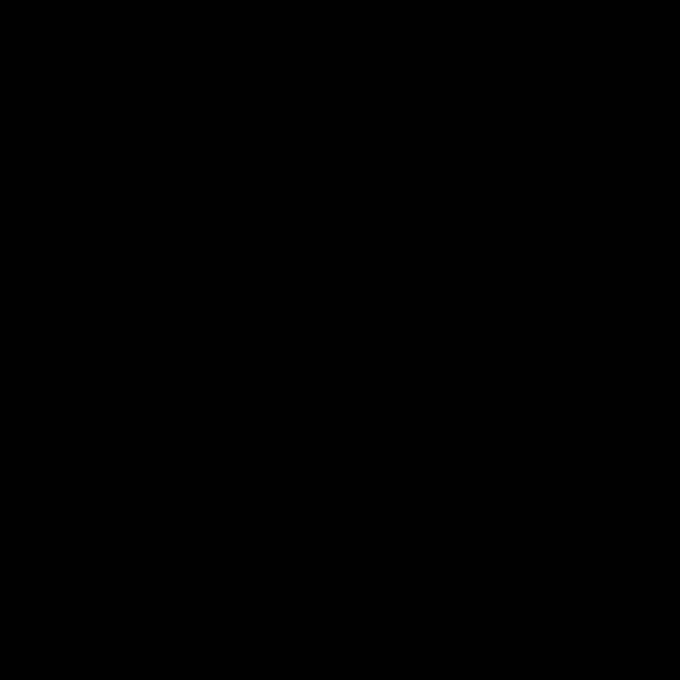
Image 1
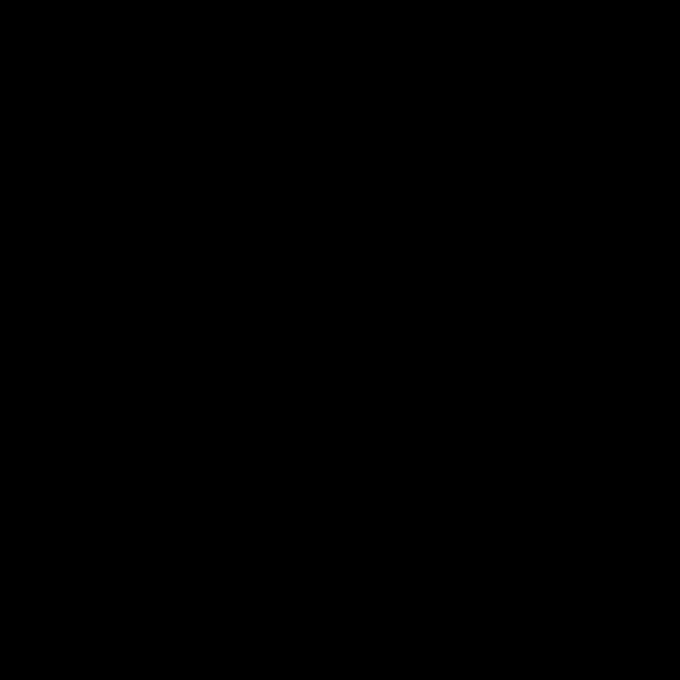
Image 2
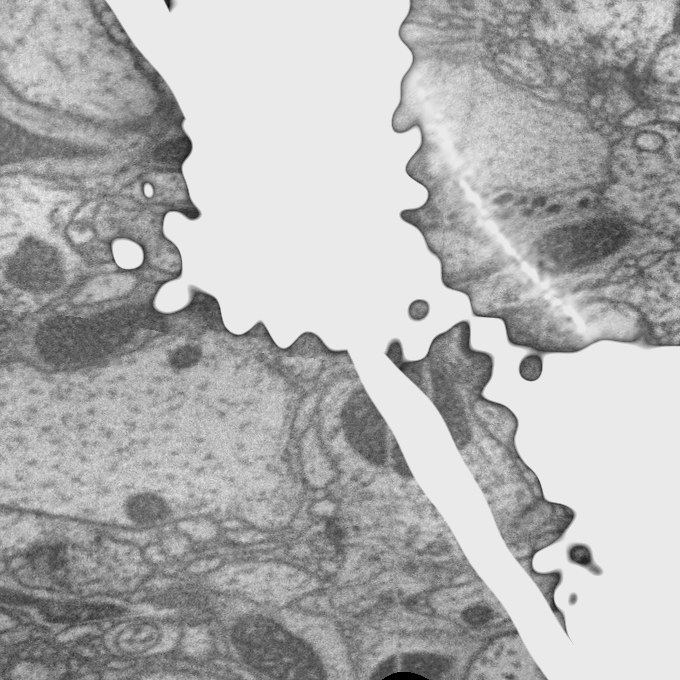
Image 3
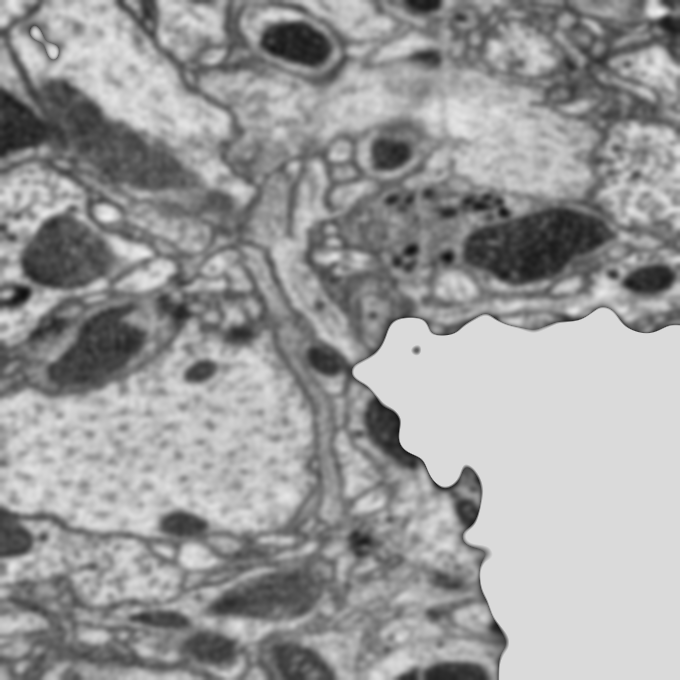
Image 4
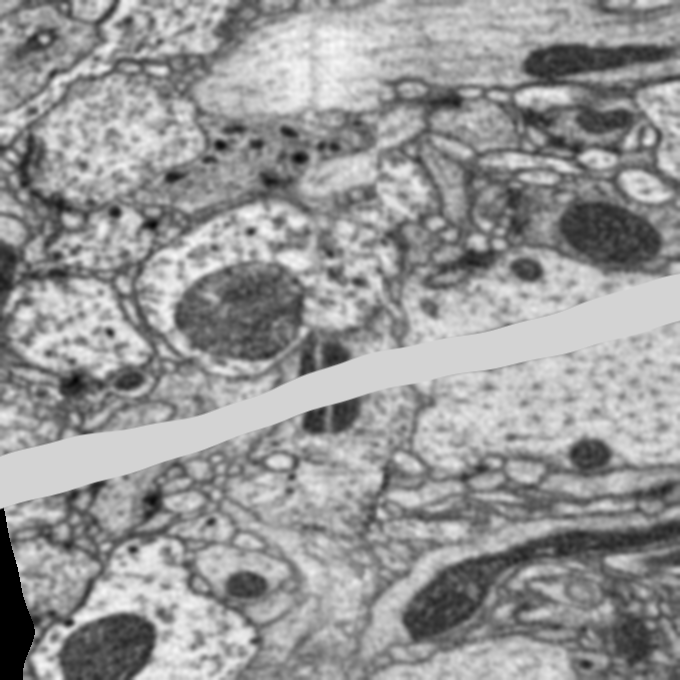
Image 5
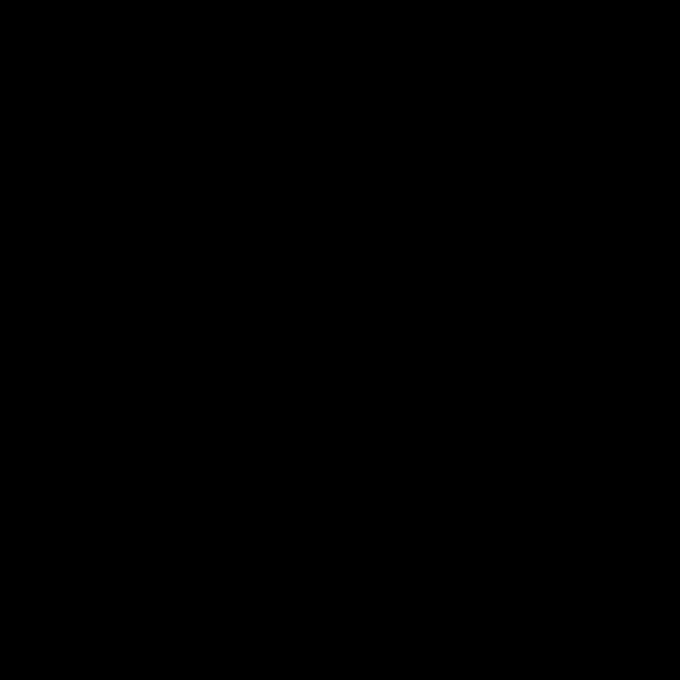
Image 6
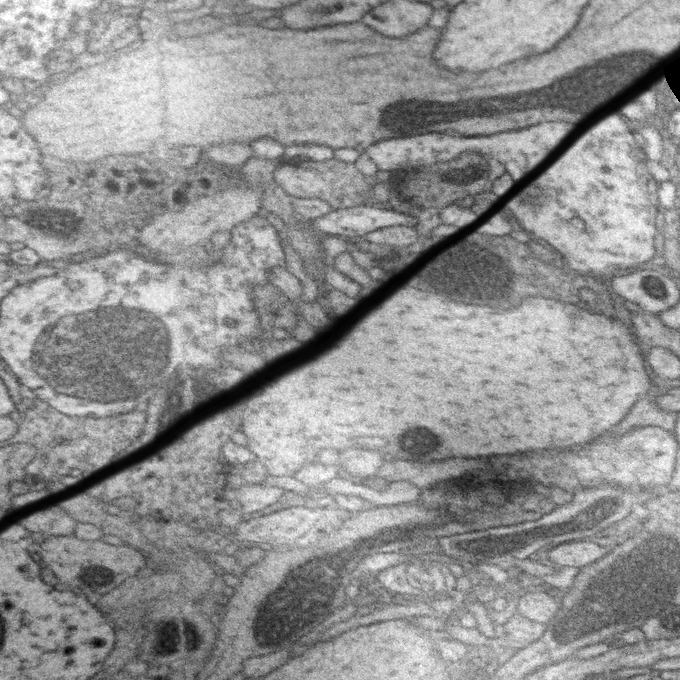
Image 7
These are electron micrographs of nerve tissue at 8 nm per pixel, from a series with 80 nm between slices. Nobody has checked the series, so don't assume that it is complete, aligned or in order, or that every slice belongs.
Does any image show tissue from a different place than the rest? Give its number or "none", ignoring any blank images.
none

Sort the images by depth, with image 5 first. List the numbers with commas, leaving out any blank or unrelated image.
5, 7, 3, 4

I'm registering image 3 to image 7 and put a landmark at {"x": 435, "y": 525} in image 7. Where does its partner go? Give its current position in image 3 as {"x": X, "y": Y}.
{"x": 129, "y": 586}

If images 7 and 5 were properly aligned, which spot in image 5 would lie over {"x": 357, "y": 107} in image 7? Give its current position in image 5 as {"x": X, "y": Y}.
{"x": 508, "y": 50}

